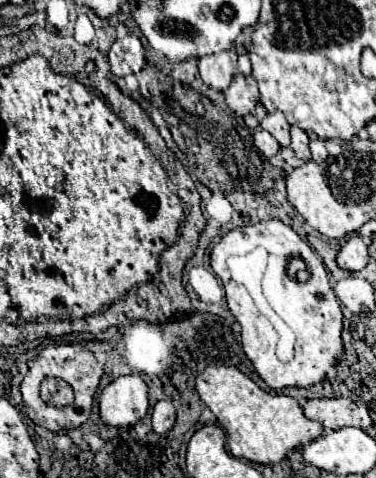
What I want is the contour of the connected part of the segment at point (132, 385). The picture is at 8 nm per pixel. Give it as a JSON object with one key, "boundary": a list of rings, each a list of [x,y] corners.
{"boundary":[[[140,375],[114,379],[100,395],[100,417],[106,425],[128,427],[148,411],[148,385]]]}

